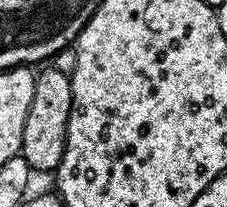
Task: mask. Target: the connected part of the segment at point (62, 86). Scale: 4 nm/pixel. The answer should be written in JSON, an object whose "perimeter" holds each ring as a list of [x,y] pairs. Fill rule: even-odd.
{"perimeter":[[[54,66],[38,71],[35,76],[35,94],[31,98],[31,110],[27,110],[27,122],[23,126],[23,142],[20,155],[34,173],[56,173],[65,153],[67,122],[73,101],[73,81],[67,74],[60,73]]]}

